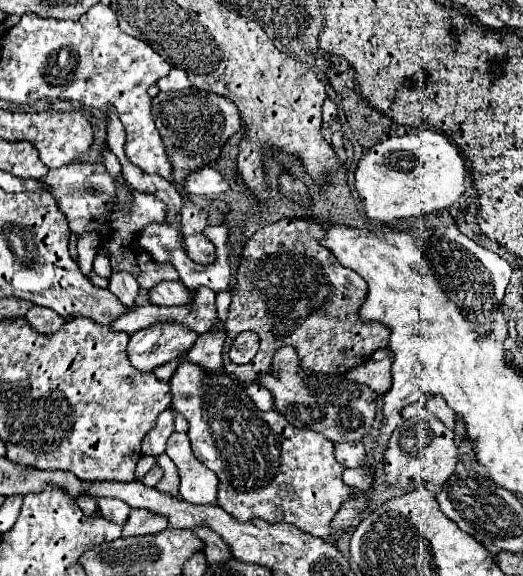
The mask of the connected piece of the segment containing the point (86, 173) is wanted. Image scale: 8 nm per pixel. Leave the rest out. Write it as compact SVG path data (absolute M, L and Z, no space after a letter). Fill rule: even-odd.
M81 162L67 164L61 168L49 170L49 174L45 178L41 178L41 182L53 190L57 206L67 216L69 228L73 234L79 236L87 230L97 230L99 234L103 234L103 238L105 238L103 248L109 250L109 254L111 254L113 270L131 272L143 290L149 290L163 280L179 280L179 274L173 266L155 262L151 258L151 254L147 254L137 244L137 234L143 230L143 226L147 226L149 222L165 222L167 208L159 198L131 188L133 206L115 204L115 184L103 164L81 164ZM89 186L95 188L99 194L97 196L89 194Z

